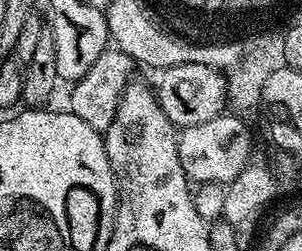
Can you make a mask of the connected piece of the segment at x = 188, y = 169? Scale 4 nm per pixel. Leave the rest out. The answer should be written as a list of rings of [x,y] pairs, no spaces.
[[[233,112],[215,116],[215,120],[207,120],[207,124],[191,124],[178,133],[179,160],[183,164],[183,172],[190,183],[222,182],[228,184],[235,180],[245,166],[251,162],[253,154],[253,134],[244,122],[244,117]]]

